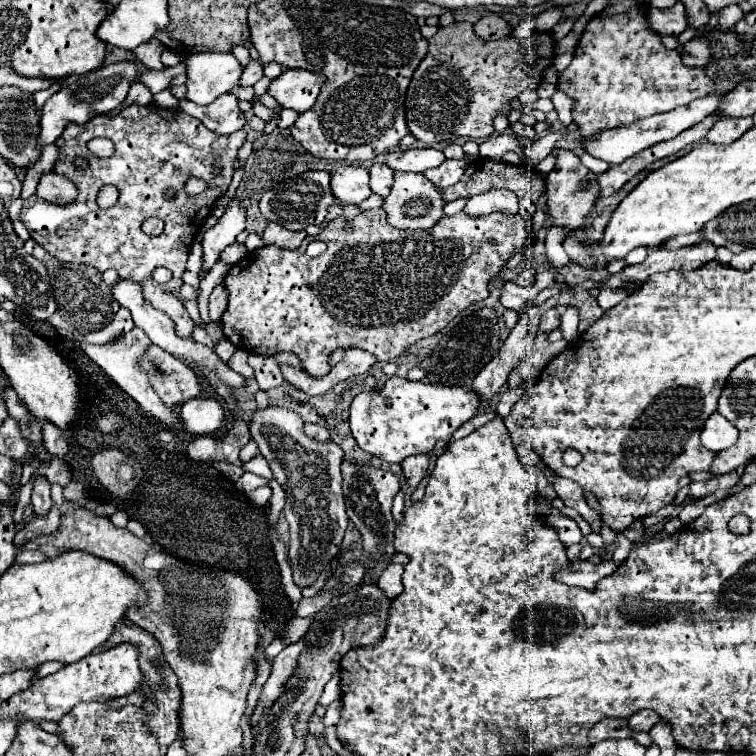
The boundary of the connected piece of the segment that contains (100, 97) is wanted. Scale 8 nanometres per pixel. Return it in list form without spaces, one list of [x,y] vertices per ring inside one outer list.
[[[119,62],[119,64],[111,64],[107,68],[99,68],[93,70],[89,74],[81,74],[75,76],[75,80],[67,82],[59,92],[55,92],[41,108],[43,116],[41,116],[41,136],[39,136],[39,144],[47,146],[53,144],[65,130],[67,124],[75,122],[75,124],[87,124],[91,118],[101,116],[101,114],[109,114],[111,110],[115,110],[127,96],[129,86],[137,80],[139,76],[139,64],[135,62]]]

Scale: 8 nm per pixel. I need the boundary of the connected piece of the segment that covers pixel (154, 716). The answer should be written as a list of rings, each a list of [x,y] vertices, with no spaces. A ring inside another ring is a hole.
[[[121,622],[115,628],[115,634],[111,634],[111,638],[101,646],[101,648],[113,648],[117,644],[135,644],[135,648],[139,650],[139,668],[143,670],[143,682],[139,686],[139,690],[145,694],[145,702],[143,702],[143,710],[147,710],[149,718],[147,718],[147,728],[157,736],[159,742],[159,750],[161,754],[167,752],[167,746],[179,738],[179,700],[181,700],[181,690],[177,684],[177,676],[171,670],[171,666],[165,662],[163,658],[163,650],[159,646],[159,642],[145,630],[141,630],[139,626],[133,628],[131,622]]]

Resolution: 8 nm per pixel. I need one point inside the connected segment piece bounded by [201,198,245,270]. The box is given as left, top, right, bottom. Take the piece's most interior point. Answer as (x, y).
(224, 233)

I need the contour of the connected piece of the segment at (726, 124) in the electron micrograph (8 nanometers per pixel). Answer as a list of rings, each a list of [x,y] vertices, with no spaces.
[[[727,118],[715,122],[715,126],[707,132],[707,140],[711,144],[731,144],[741,138],[753,126],[753,118]]]

